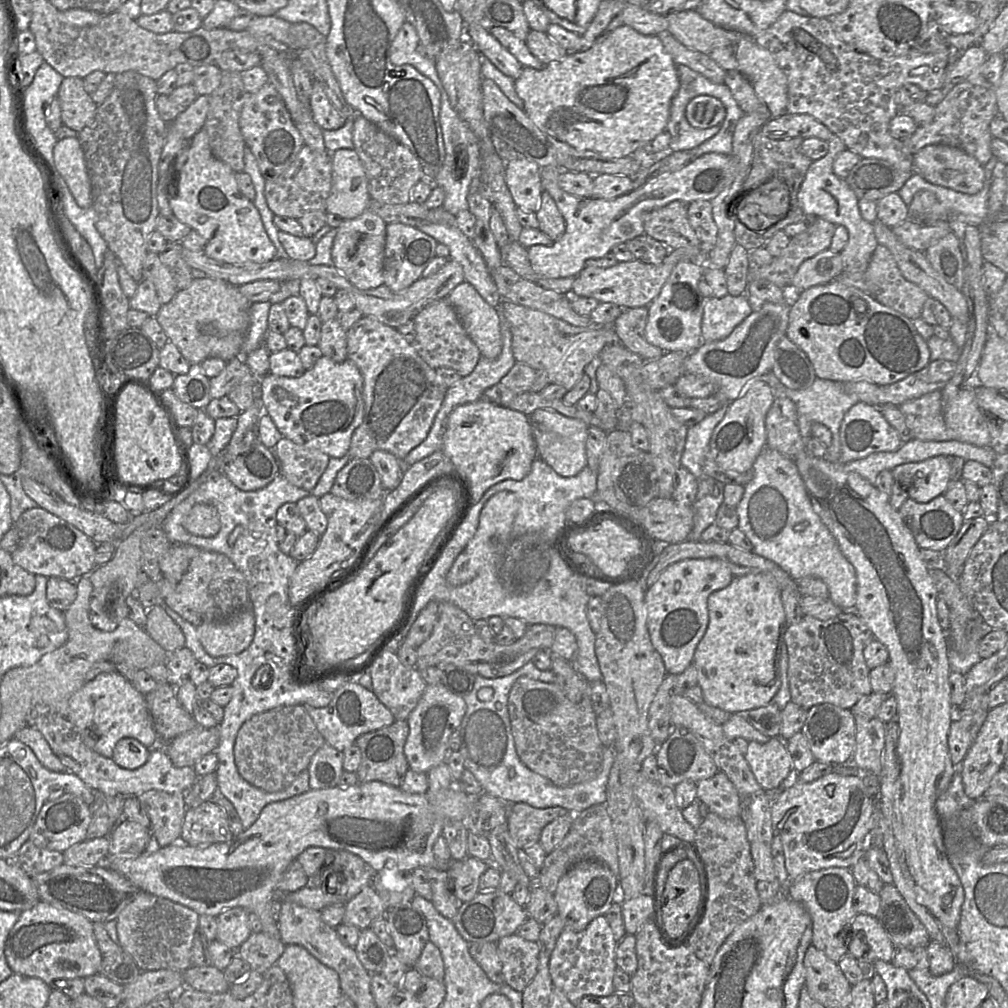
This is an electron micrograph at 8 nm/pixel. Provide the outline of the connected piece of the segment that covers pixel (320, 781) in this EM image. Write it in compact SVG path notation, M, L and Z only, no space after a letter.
M324 744L312 757L308 766L310 789L326 789L339 786L344 772L344 754Z

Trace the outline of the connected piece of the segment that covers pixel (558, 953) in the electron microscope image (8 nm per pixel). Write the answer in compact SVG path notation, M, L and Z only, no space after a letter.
M604 915L594 918L582 931L564 929L557 939L549 961L553 987L559 988L572 1003L578 1002L584 996L614 994L617 944L618 941L615 940Z

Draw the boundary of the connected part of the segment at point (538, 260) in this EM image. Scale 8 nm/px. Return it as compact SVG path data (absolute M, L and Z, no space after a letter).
M706 153L693 158L674 172L663 173L643 186L613 199L583 197L569 194L558 184L562 169L554 166L541 168L541 183L545 192L554 199L561 212L566 230L551 245L534 245L528 248L533 270L545 278L576 277L589 259L602 258L618 244L625 243L645 233L644 220L647 213L675 200L687 204L696 200L711 200L728 187L734 177L732 155Z

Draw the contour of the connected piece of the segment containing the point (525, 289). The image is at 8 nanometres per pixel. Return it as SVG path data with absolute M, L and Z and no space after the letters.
M505 263L493 271L492 277L503 300L545 312L574 326L596 325L589 316L581 316L573 310L568 295L526 280Z

